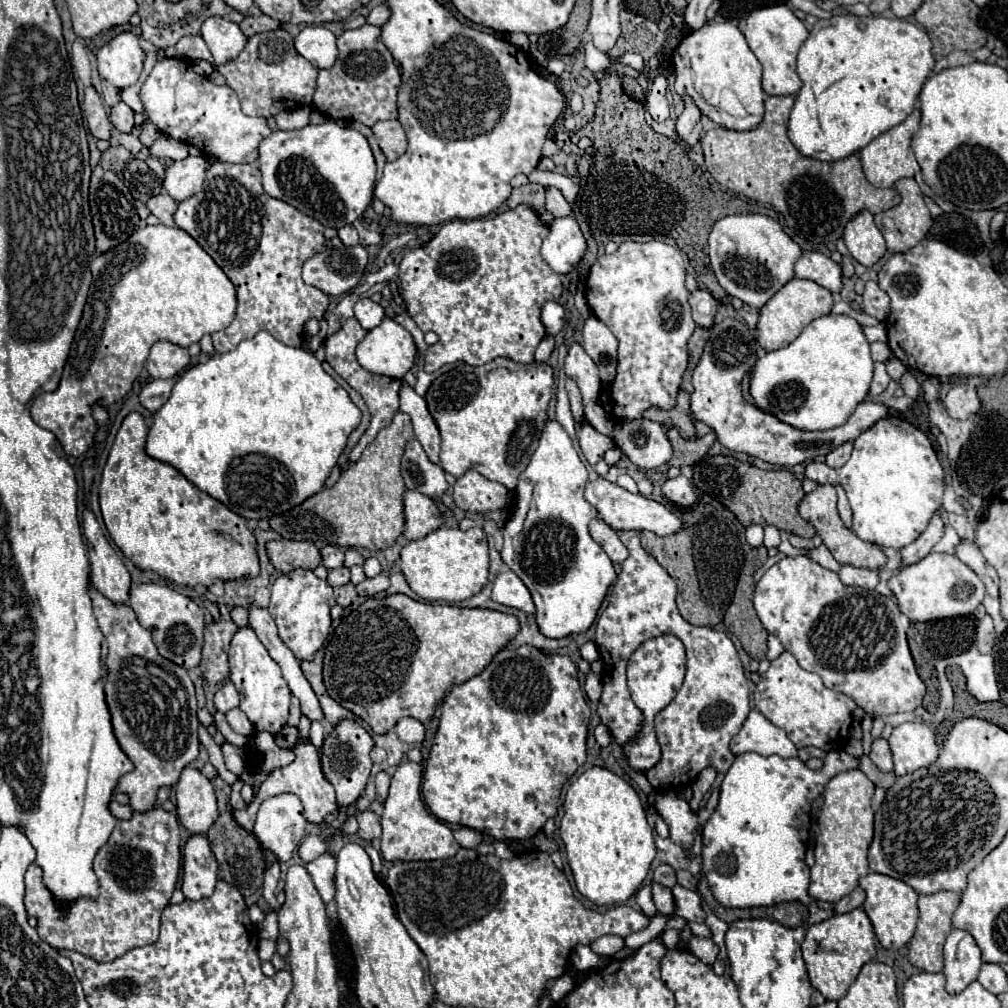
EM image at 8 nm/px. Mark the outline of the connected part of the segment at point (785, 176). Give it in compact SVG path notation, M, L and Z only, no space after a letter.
M793 95L767 97L765 119L757 129L731 131L717 127L701 139L707 169L719 185L749 199L773 205L785 217L789 229L811 243L837 241L843 237L845 223L865 207L875 215L901 201L893 187L877 191L877 187L869 185L857 155L849 155L835 163L803 157L787 137L787 121L793 103Z

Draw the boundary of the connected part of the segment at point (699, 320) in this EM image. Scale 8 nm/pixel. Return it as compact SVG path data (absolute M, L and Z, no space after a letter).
M693 291L689 295L689 303L693 309L693 319L699 327L711 327L717 315L717 301L709 291Z

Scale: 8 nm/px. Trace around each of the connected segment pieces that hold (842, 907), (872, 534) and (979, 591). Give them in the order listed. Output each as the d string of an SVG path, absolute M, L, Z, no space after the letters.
M861 887L853 889L849 895L845 895L837 905L835 905L835 913L847 913L847 911L853 911L857 907L861 907L865 901L865 891Z
M885 417L877 421L873 427L869 427L867 431L863 431L853 441L851 459L841 469L831 469L825 463L811 461L805 467L805 477L819 485L827 481L831 485L841 485L845 489L845 495L853 511L853 533L863 541L875 543L879 547L893 547L893 549L903 549L925 531L929 519L941 507L941 497L945 487L943 467L937 459L937 453L929 437L901 417Z
M929 553L921 561L901 567L897 575L887 581L887 587L897 597L897 605L911 621L933 621L957 615L969 615L985 597L985 585L957 555Z

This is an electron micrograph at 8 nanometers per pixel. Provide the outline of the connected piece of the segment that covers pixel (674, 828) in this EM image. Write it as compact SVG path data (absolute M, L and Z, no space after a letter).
M716 789L711 793L704 807L693 811L689 803L677 796L674 791L661 791L655 797L655 809L663 817L663 821L669 825L671 839L683 849L689 849L689 845L693 845L693 839L699 827L703 827L713 814L718 799L719 790Z

